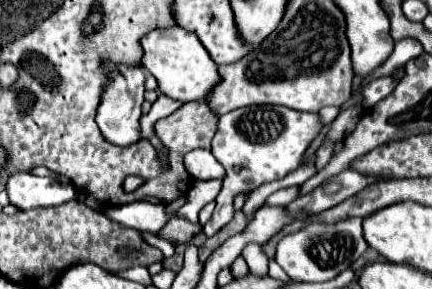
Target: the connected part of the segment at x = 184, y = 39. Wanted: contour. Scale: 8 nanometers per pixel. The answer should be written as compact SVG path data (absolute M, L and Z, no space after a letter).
M171 27L167 31L151 31L143 37L143 67L157 79L159 91L181 103L205 101L209 93L219 85L221 75L217 63L209 57L195 33L181 27Z

